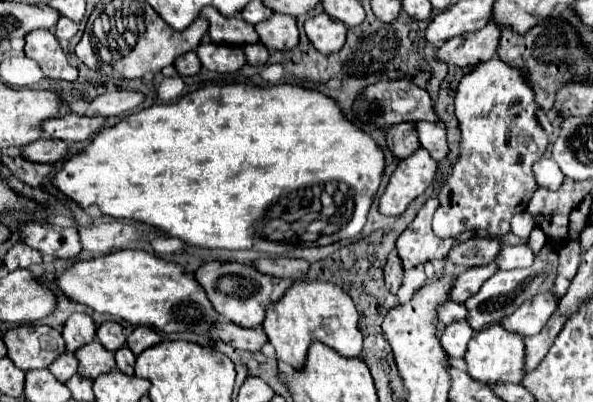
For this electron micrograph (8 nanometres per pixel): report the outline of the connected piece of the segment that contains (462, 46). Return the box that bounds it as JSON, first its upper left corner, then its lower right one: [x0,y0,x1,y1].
[440,22,502,66]

